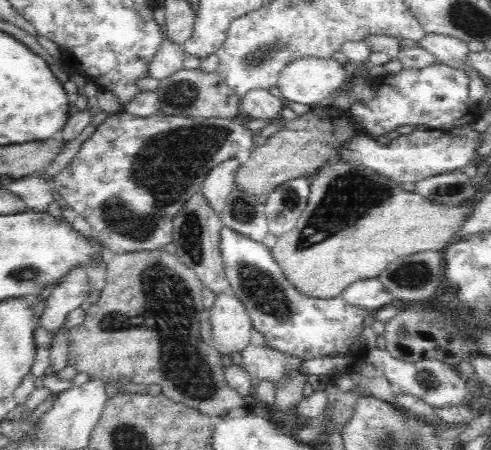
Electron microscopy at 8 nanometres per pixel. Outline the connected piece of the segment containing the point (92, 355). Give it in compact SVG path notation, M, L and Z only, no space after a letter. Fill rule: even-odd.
M158 248L109 256L109 259L106 261L105 271L106 284L100 290L98 300L84 310L84 322L81 322L76 328L67 330L66 341L68 344L69 367L72 367L77 373L86 373L86 376L90 377L90 380L103 380L106 384L110 384L112 381L120 381L121 379L126 379L126 381L131 381L134 384L145 384L145 386L148 384L158 384L162 389L161 394L171 402L182 404L186 408L192 408L212 419L228 416L231 413L245 409L243 399L228 386L225 368L221 362L221 355L212 345L206 345L200 337L199 318L203 312L203 285L194 270L184 266L184 263L176 255L170 254L162 248Z

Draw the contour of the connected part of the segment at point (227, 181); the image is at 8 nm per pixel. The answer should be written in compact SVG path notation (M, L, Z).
M235 156L226 158L224 162L210 168L206 178L202 180L202 193L208 204L218 213L222 212L228 194L234 188L234 174L238 170L240 162Z

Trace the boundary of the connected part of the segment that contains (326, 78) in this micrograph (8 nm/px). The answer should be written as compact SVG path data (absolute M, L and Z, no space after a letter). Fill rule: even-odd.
M300 56L284 66L278 77L277 87L282 93L283 101L292 100L298 104L309 104L314 107L329 102L347 85L348 81L345 65L338 60L332 59L332 57Z

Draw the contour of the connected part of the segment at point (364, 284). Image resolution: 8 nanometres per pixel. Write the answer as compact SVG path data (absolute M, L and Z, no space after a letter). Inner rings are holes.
M379 278L356 281L343 290L341 296L348 304L360 306L373 313L393 299Z

